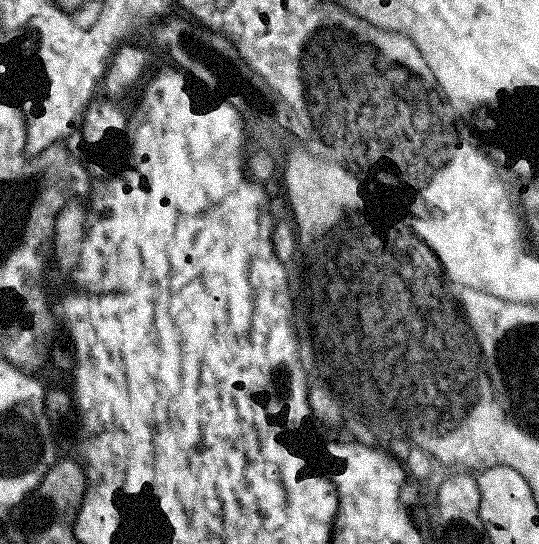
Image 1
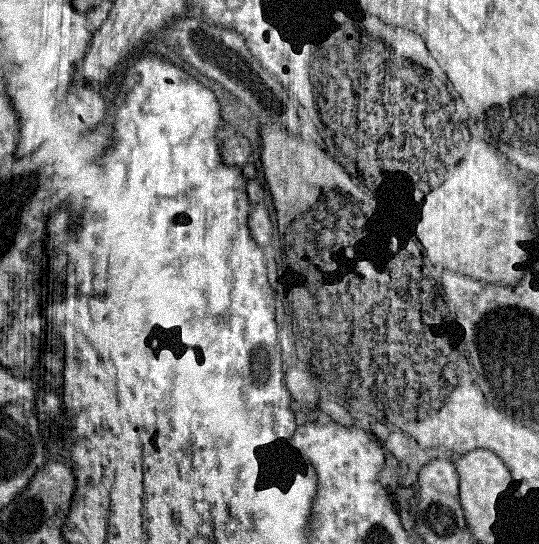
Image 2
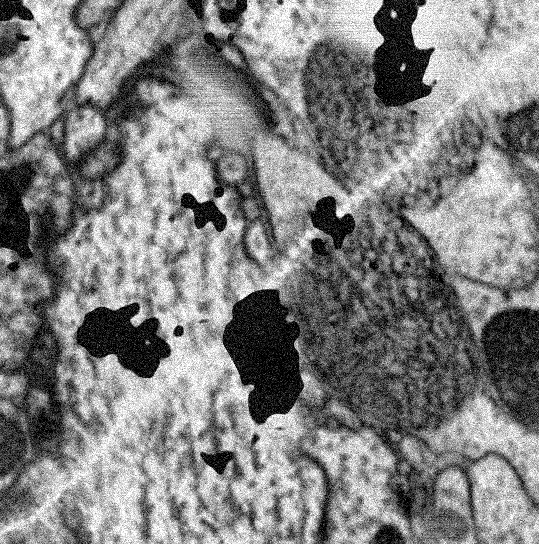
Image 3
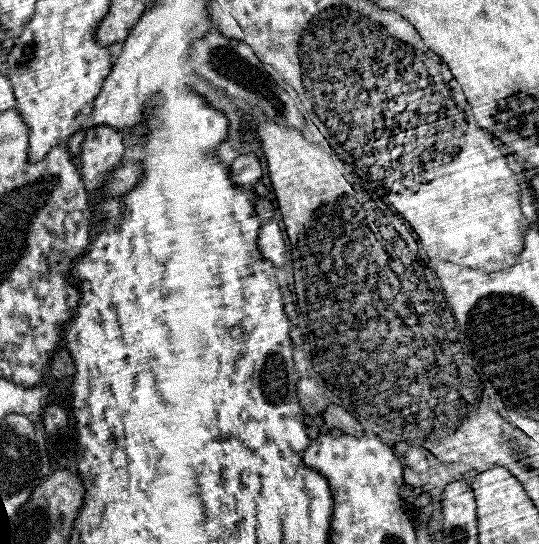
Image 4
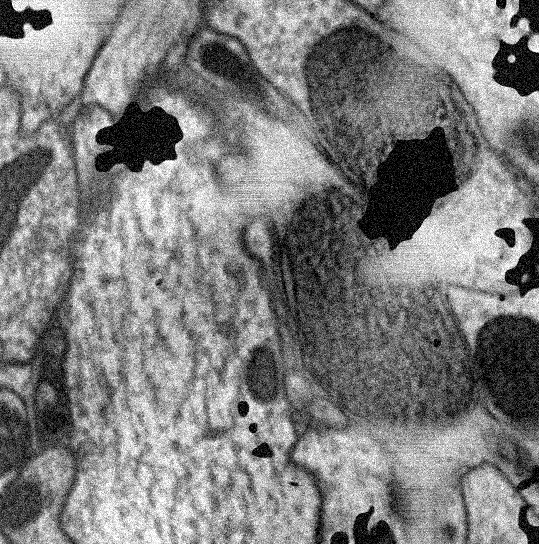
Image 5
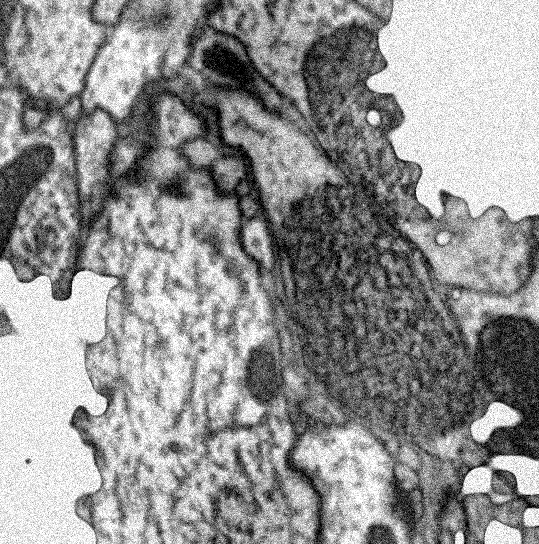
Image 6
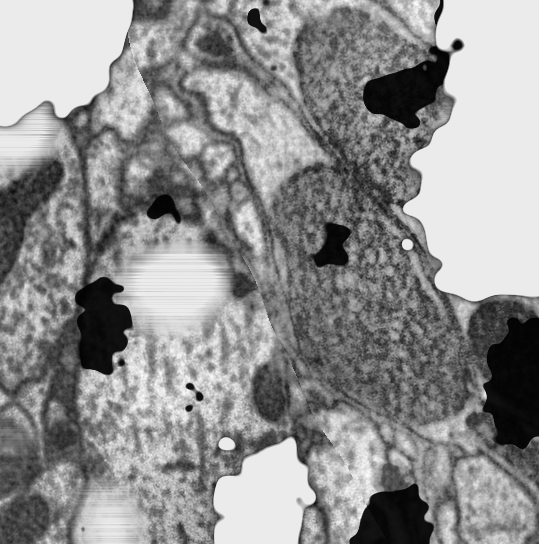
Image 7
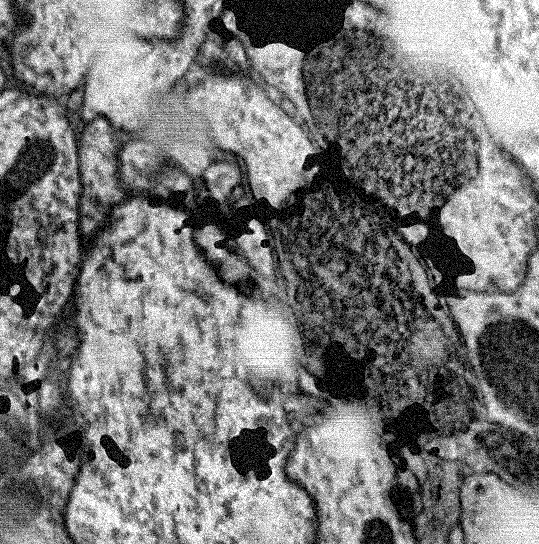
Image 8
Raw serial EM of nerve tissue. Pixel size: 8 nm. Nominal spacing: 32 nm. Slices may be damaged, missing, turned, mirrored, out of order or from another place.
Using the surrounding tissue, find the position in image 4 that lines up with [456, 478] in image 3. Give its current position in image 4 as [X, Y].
[461, 488]

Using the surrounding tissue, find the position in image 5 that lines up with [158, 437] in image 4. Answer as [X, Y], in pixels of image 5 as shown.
[145, 414]

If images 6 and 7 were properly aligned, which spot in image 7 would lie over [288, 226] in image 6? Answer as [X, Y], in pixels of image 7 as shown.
[281, 209]

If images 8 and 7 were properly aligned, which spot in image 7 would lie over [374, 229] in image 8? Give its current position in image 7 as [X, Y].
[367, 212]

